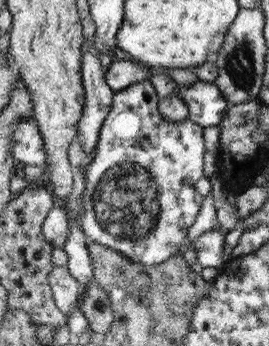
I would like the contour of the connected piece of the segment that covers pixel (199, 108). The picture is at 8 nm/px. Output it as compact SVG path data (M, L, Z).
M198 79L195 83L187 87L177 85L175 92L177 92L180 97L183 97L184 102L188 105L189 120L204 127L213 127L213 125L216 125L220 129L224 117L227 116L230 101L224 97L224 94L221 93L218 86L214 83L204 82Z

